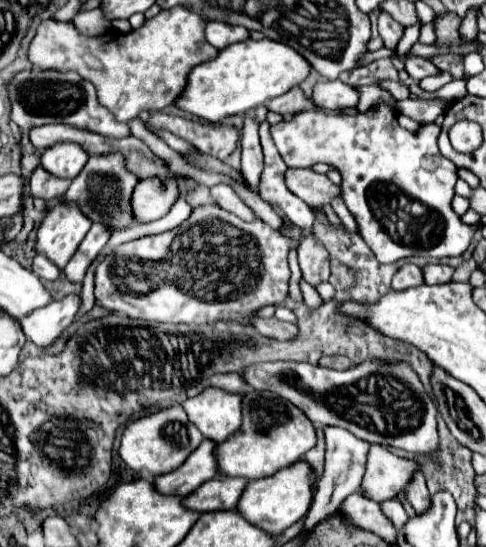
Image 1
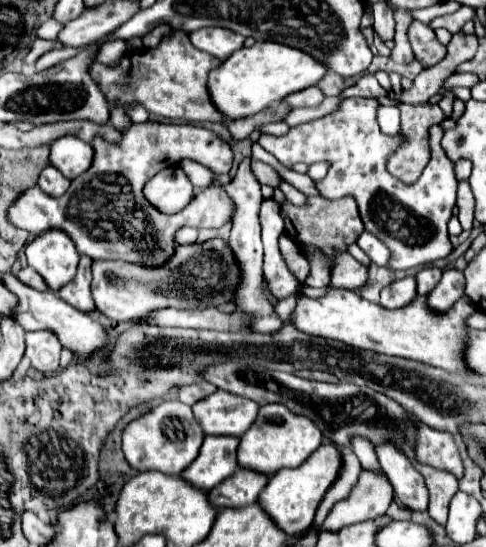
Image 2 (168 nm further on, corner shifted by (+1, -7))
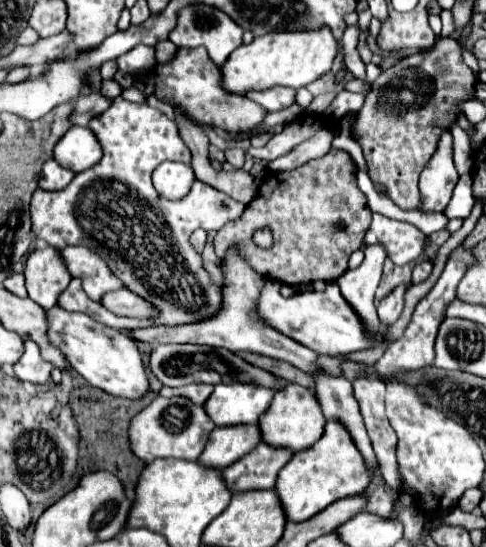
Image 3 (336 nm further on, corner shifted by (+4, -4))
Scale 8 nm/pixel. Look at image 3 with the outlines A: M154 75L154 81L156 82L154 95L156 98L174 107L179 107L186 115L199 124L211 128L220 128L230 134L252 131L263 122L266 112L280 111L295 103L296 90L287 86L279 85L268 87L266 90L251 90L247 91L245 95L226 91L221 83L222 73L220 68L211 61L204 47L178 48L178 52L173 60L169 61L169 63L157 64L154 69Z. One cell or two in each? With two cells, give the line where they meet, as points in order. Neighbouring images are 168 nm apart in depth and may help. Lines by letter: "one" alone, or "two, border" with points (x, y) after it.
A: two, border (243, 95), (256, 102), (265, 112)

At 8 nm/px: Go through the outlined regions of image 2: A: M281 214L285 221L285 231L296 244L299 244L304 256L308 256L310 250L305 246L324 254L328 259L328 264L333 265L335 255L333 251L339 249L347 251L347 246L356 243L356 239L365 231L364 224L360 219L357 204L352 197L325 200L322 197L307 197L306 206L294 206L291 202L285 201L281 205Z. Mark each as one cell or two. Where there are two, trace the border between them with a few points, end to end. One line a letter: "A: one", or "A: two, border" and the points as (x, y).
A: one

